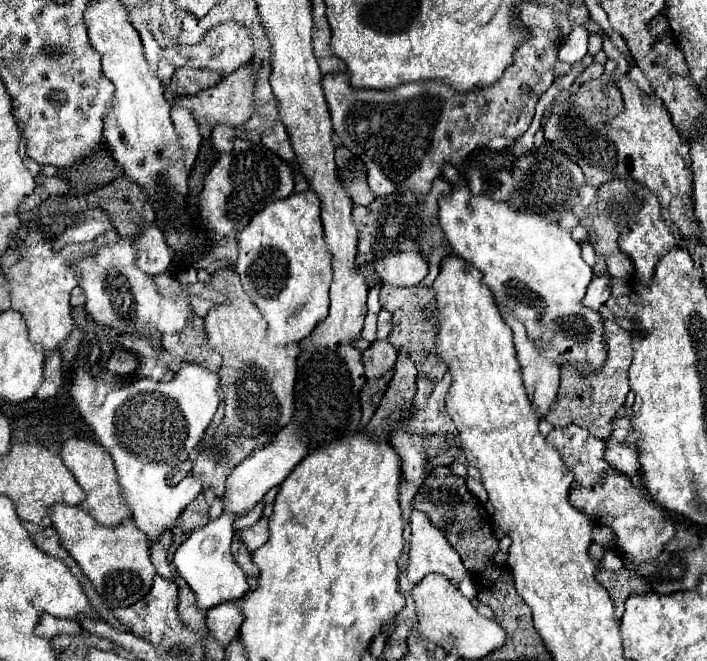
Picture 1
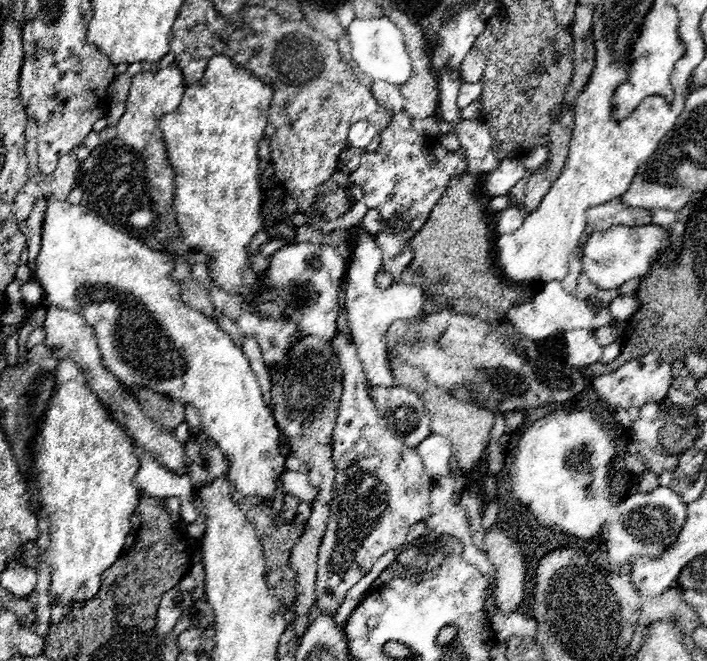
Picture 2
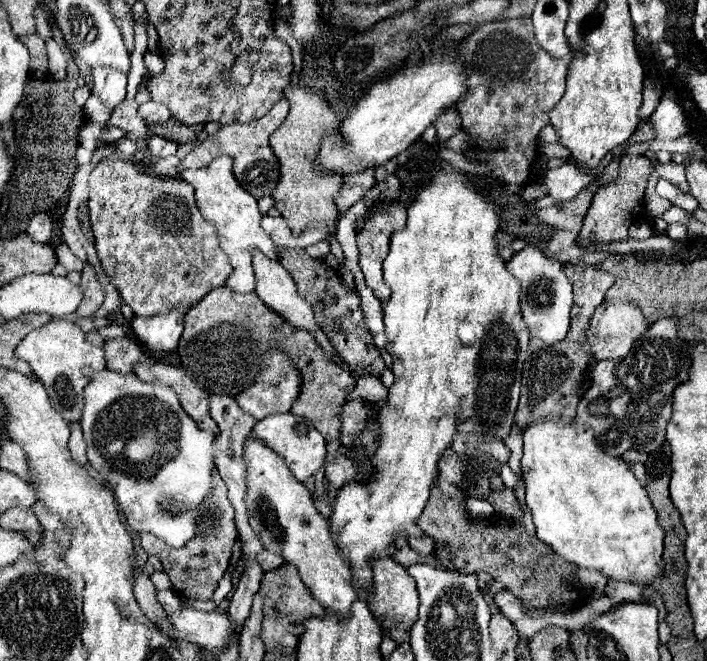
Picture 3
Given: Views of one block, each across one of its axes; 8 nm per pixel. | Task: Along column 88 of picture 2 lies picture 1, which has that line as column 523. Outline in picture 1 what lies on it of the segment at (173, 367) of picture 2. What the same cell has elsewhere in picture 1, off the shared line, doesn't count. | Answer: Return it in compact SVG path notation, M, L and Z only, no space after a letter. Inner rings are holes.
M460 184L438 204L438 222L452 252L484 274L482 282L498 298L496 302L522 320L542 356L558 366L580 364L584 374L602 368L606 360L604 318L582 304L594 274L580 256L580 242L542 216L516 210L508 202L476 196Z

